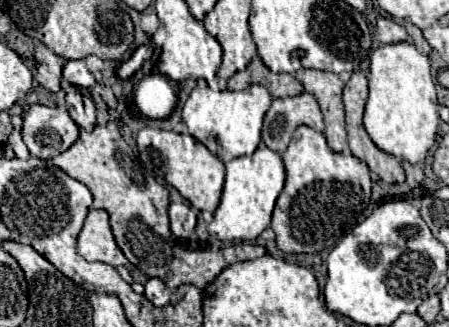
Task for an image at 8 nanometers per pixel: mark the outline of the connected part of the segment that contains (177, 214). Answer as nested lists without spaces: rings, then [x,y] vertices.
[[[170,204],[170,230],[176,238],[188,238],[196,226],[196,214],[190,210],[188,204]]]

